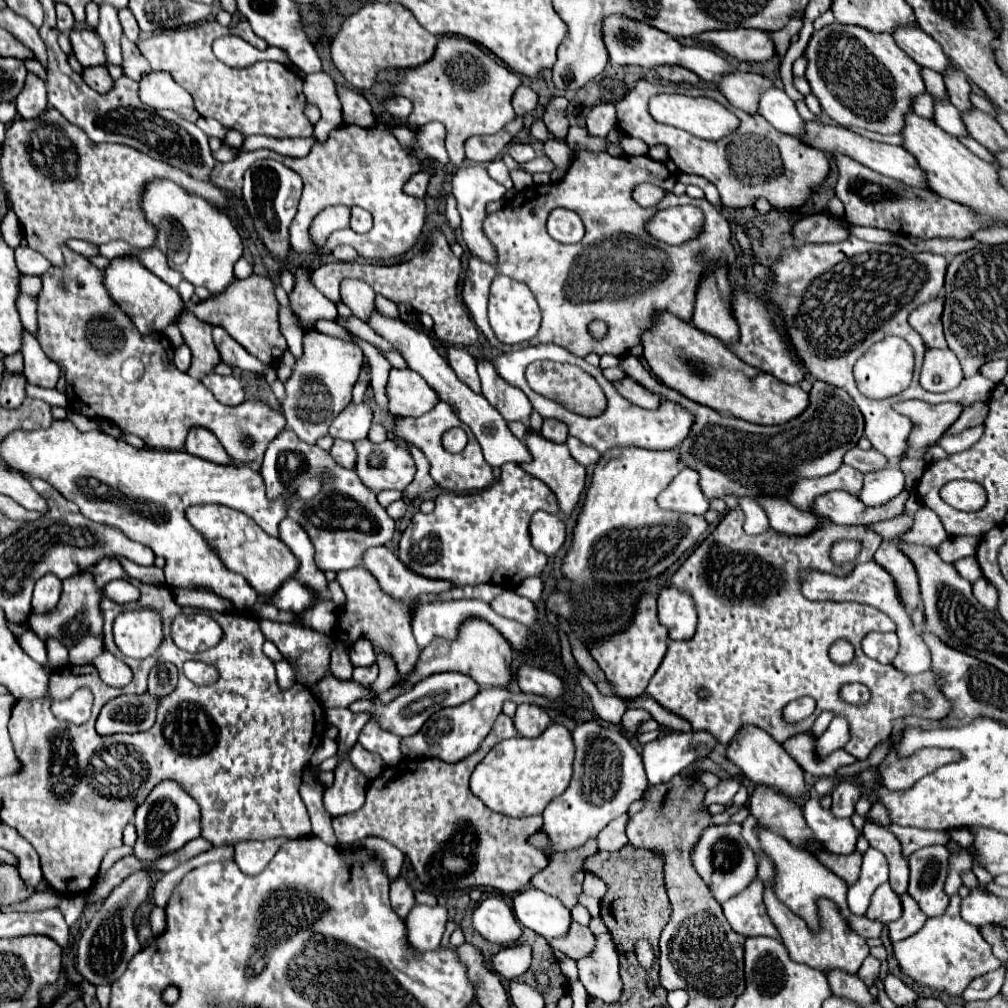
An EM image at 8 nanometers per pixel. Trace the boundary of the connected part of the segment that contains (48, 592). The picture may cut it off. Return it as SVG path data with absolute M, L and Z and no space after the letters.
M44 575L36 581L34 587L34 601L32 601L32 613L50 613L54 605L58 605L58 597L62 593L62 581L56 575Z

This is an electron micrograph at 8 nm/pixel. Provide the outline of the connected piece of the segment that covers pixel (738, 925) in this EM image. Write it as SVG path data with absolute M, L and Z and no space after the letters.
M752 881L750 887L728 899L722 909L732 925L732 929L744 937L772 937L778 939L778 929L770 921L764 905L764 883L762 881Z

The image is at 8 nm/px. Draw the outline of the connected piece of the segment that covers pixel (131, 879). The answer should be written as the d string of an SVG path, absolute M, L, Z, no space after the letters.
M148 869L128 875L102 901L94 919L88 923L86 931L82 933L82 939L78 943L78 971L84 975L84 979L88 983L112 985L126 971L126 965L130 963L134 953L138 953L142 949L142 945L138 943L134 919L136 919L138 909L144 905L144 901L148 901L148 893L152 889L150 875L152 873Z

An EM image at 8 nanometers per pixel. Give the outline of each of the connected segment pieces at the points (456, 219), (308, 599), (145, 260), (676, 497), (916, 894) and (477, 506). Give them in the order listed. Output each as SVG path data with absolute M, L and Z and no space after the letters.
M448 195L448 201L446 201L446 217L448 217L448 223L452 227L460 227L460 213L456 209L456 201L454 201L454 195Z
M288 579L276 593L272 593L266 603L272 603L274 607L282 609L282 611L292 611L292 613L300 613L304 609L308 609L314 603L314 595L310 593L308 587L304 587L300 581L292 581Z
M150 247L150 249L138 249L138 257L142 261L142 265L152 271L156 277L160 277L164 283L168 283L170 287L178 287L182 281L182 275L178 271L172 271L166 263L166 255L160 253L158 247Z
M682 469L660 493L658 505L674 513L704 515L708 511L708 499L700 491L698 473L694 473L692 469Z
M928 845L910 855L908 895L916 899L926 917L946 911L950 897L944 891L950 851L944 845Z
M504 463L502 475L488 489L472 495L440 493L432 513L416 513L400 539L400 561L412 571L448 579L454 585L494 583L516 589L524 579L540 575L548 557L530 545L528 523L534 511L560 515L558 499L546 483L522 471L516 463Z

